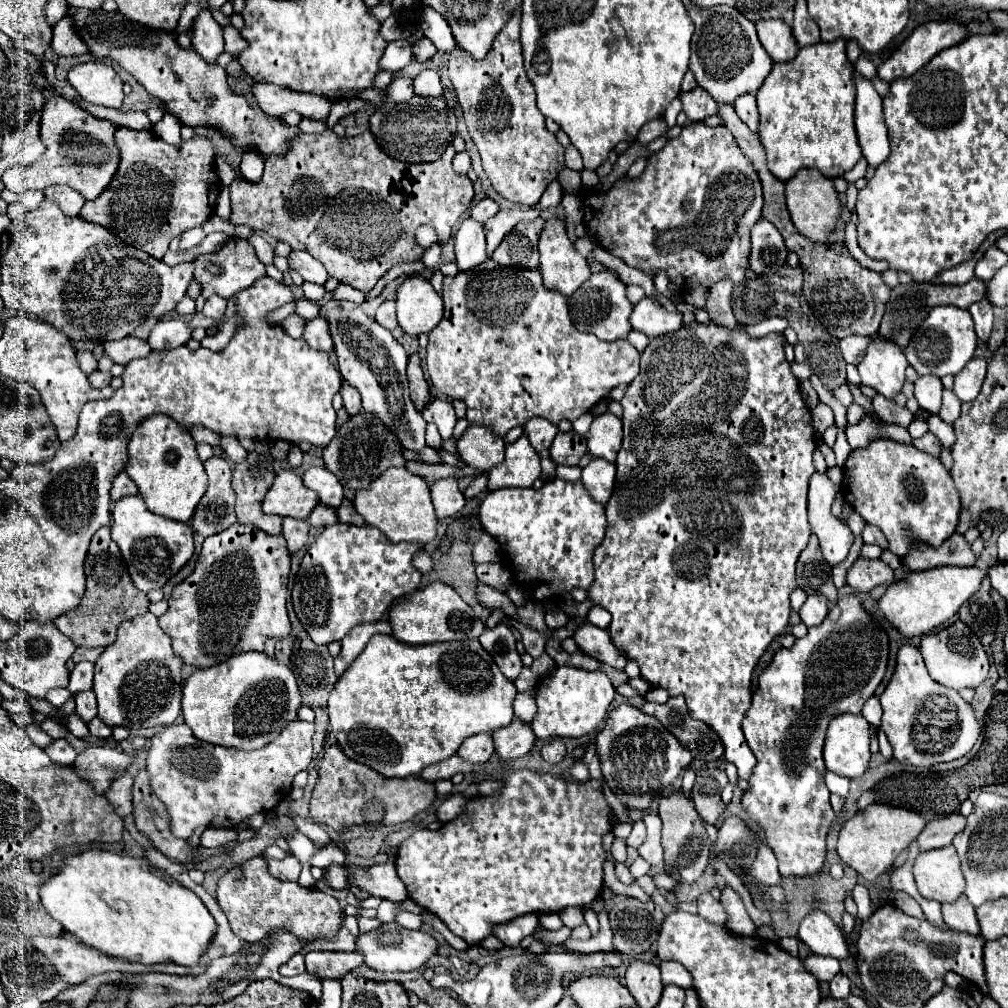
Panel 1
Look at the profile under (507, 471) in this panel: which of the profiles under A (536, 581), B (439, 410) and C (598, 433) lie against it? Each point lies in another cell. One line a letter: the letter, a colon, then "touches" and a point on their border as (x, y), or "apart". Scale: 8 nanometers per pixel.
A: touches (509, 487)
B: apart
C: apart

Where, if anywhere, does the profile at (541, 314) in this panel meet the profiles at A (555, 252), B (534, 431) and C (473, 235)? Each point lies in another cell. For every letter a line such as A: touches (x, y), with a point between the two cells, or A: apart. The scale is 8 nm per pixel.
A: touches (546, 288)
B: touches (543, 418)
C: touches (475, 267)

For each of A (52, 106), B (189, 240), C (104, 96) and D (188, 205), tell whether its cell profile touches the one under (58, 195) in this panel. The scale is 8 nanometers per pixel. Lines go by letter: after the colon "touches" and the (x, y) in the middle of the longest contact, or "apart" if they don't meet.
A: touches (70, 187)
B: apart
C: apart
D: touches (81, 207)

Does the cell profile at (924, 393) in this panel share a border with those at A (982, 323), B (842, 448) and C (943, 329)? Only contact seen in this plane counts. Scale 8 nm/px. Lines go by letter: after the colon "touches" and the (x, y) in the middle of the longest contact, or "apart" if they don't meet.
A: apart
B: apart
C: touches (930, 374)

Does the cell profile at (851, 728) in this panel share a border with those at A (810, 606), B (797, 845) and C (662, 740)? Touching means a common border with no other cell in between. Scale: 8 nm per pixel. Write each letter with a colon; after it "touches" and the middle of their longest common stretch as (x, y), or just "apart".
A: apart
B: touches (826, 732)
C: apart

